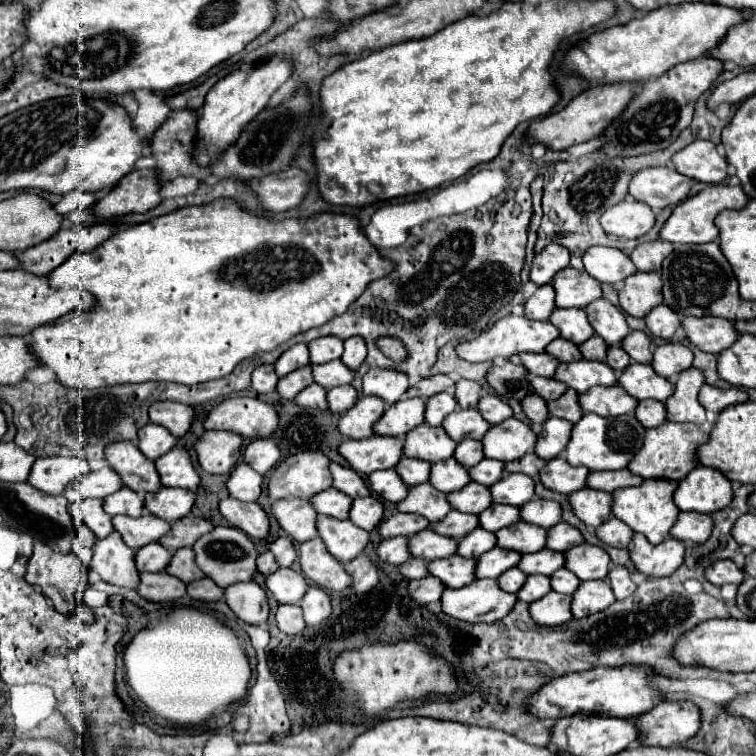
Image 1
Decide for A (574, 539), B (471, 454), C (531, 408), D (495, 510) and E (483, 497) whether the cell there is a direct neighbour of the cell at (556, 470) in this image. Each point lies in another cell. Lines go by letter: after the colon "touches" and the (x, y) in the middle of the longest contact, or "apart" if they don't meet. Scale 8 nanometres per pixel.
A: apart
B: apart
C: apart
D: apart
E: apart

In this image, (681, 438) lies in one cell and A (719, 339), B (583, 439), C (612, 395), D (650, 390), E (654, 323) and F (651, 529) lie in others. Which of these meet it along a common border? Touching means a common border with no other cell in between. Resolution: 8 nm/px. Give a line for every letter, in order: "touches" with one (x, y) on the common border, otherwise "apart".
A: apart
B: touches (637, 450)
C: apart
D: apart
E: apart
F: touches (660, 478)

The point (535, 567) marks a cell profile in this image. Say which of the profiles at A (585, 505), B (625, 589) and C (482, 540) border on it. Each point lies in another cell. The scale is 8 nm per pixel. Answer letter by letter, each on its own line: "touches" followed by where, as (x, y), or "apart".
A: apart
B: apart
C: apart

